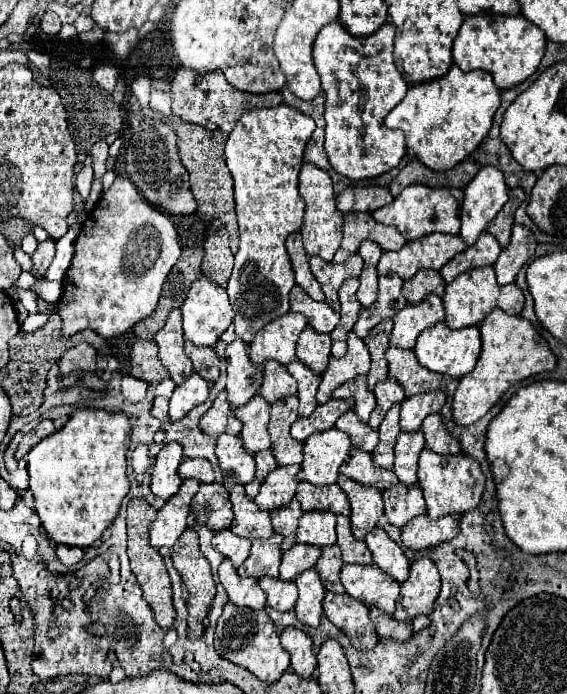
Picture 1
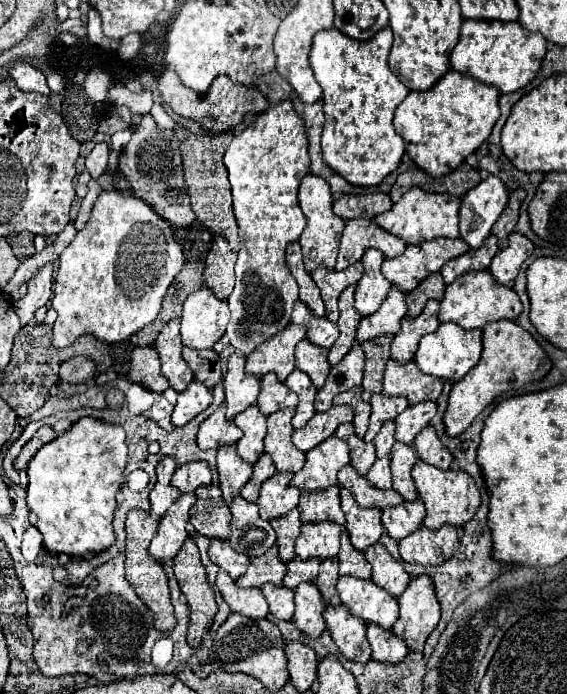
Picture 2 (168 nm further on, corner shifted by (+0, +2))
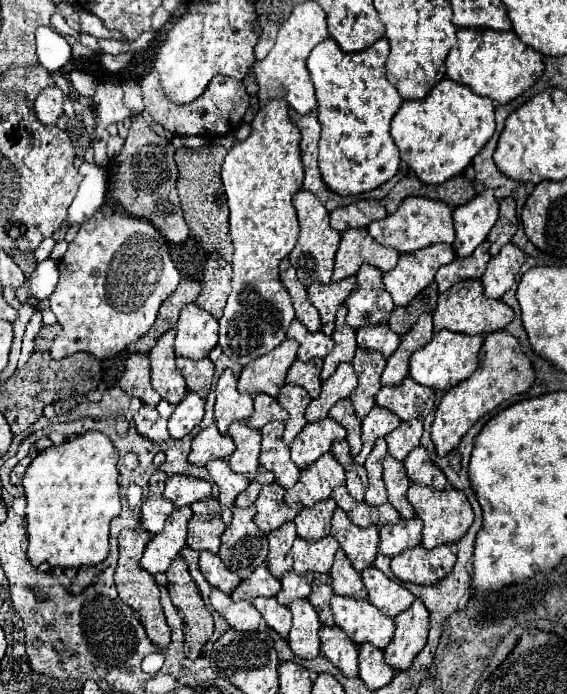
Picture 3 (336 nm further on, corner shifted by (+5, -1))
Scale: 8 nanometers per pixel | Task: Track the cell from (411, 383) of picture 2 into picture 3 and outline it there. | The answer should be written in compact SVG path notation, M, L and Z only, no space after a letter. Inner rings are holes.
M406 378L396 388L382 386L376 394L376 406L394 412L404 422L410 418L424 418L434 408L434 400L434 390L416 384L412 378Z

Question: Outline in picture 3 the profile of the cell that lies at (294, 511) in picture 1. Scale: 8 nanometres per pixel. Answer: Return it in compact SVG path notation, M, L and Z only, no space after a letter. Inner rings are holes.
M286 522L286 526L280 526L278 530L268 534L268 560L266 566L274 578L282 578L284 572L292 570L292 542L296 540L296 526L292 522Z

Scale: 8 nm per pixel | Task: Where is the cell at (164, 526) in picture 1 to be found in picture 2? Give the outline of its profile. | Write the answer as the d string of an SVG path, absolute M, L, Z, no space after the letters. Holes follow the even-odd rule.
M183 493L171 509L167 509L165 517L159 521L159 529L155 537L151 539L149 553L155 557L155 561L165 563L171 561L177 551L181 549L183 541L187 539L187 521L189 521L189 509L195 503L195 493Z

